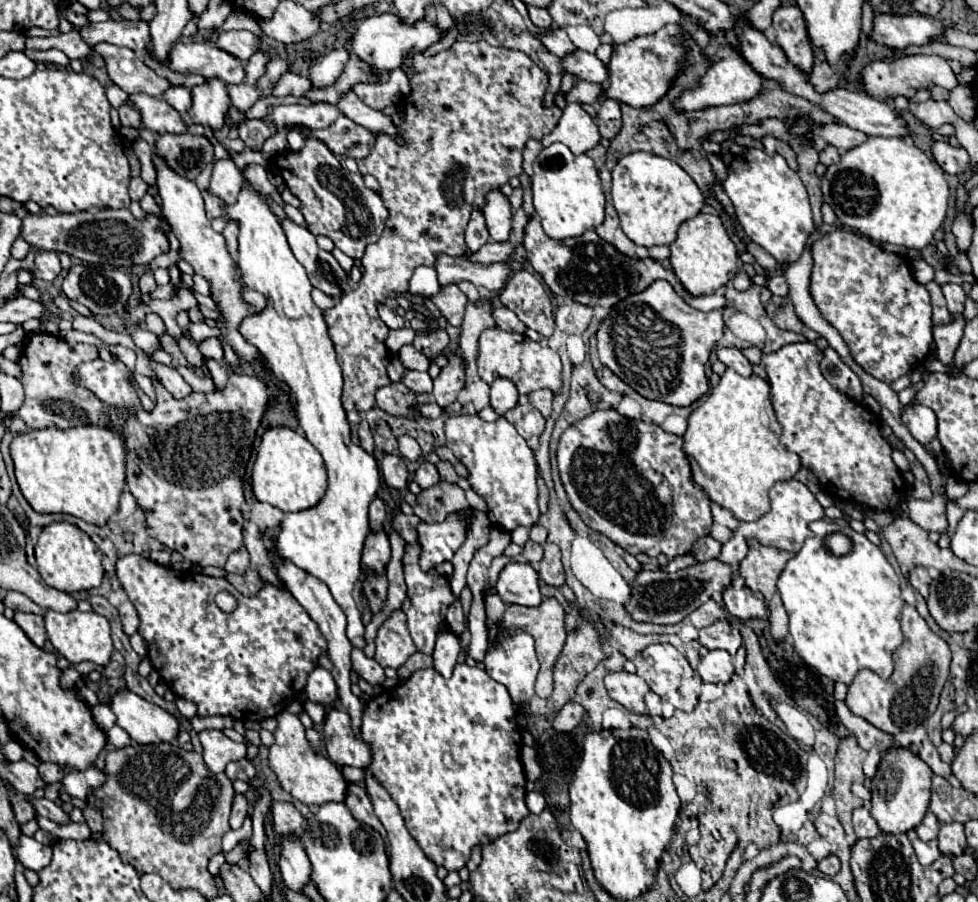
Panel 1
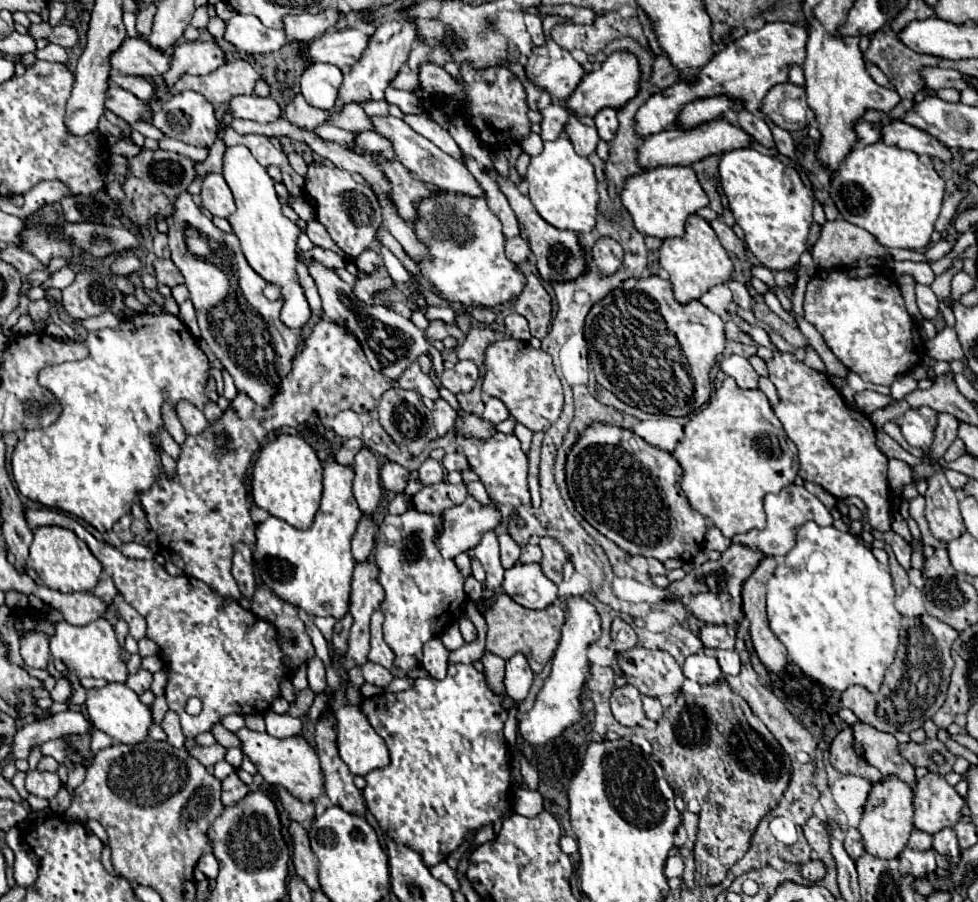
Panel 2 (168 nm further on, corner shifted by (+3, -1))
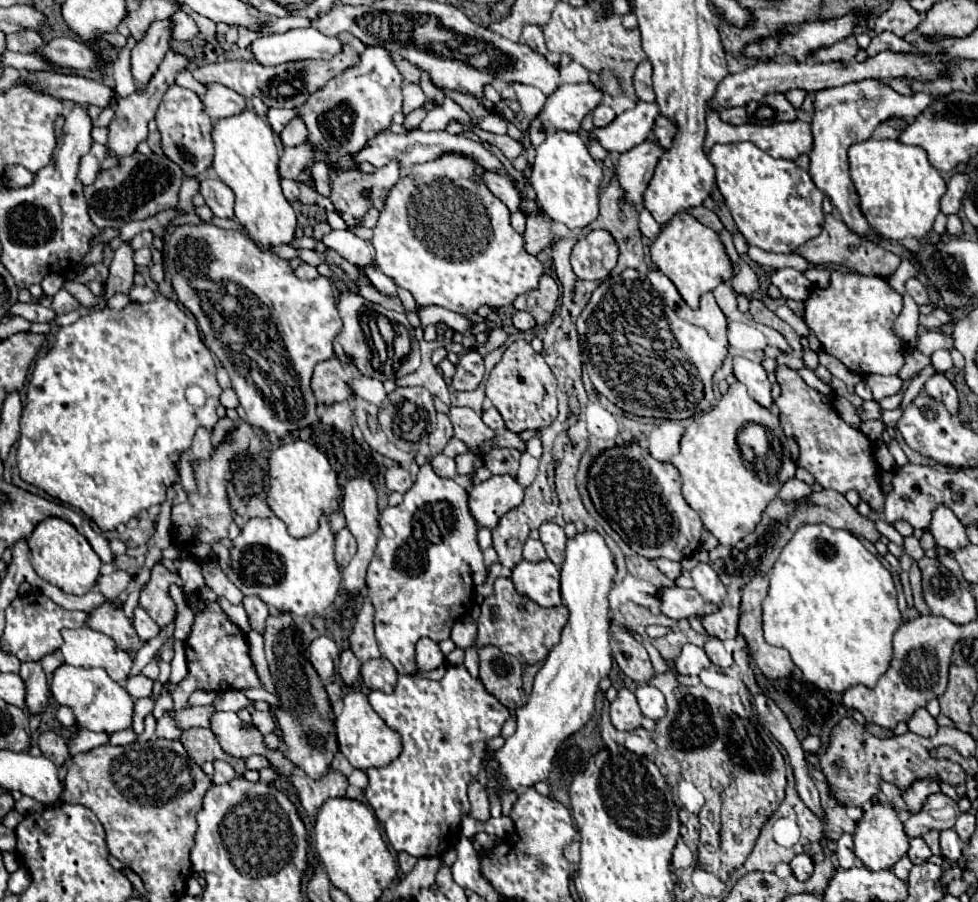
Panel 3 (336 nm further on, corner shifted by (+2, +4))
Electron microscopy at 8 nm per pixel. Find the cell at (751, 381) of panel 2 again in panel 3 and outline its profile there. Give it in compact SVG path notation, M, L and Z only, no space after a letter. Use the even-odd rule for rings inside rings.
M745 357L733 359L733 375L749 389L751 399L755 399L761 407L771 409L771 383L767 379L765 369L759 363L753 363Z

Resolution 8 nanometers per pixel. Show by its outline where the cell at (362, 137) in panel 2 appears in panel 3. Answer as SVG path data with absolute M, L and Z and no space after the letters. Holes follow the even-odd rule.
M419 107L419 109L411 111L411 113L407 115L407 119L405 119L405 127L407 127L407 129L415 129L415 127L425 119L425 115L427 115L425 107Z

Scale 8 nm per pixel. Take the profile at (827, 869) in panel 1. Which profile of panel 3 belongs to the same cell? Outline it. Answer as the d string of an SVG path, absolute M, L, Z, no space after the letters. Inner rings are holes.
M795 855L793 861L789 863L793 875L799 879L799 881L807 881L811 875L813 875L813 861L809 855Z

